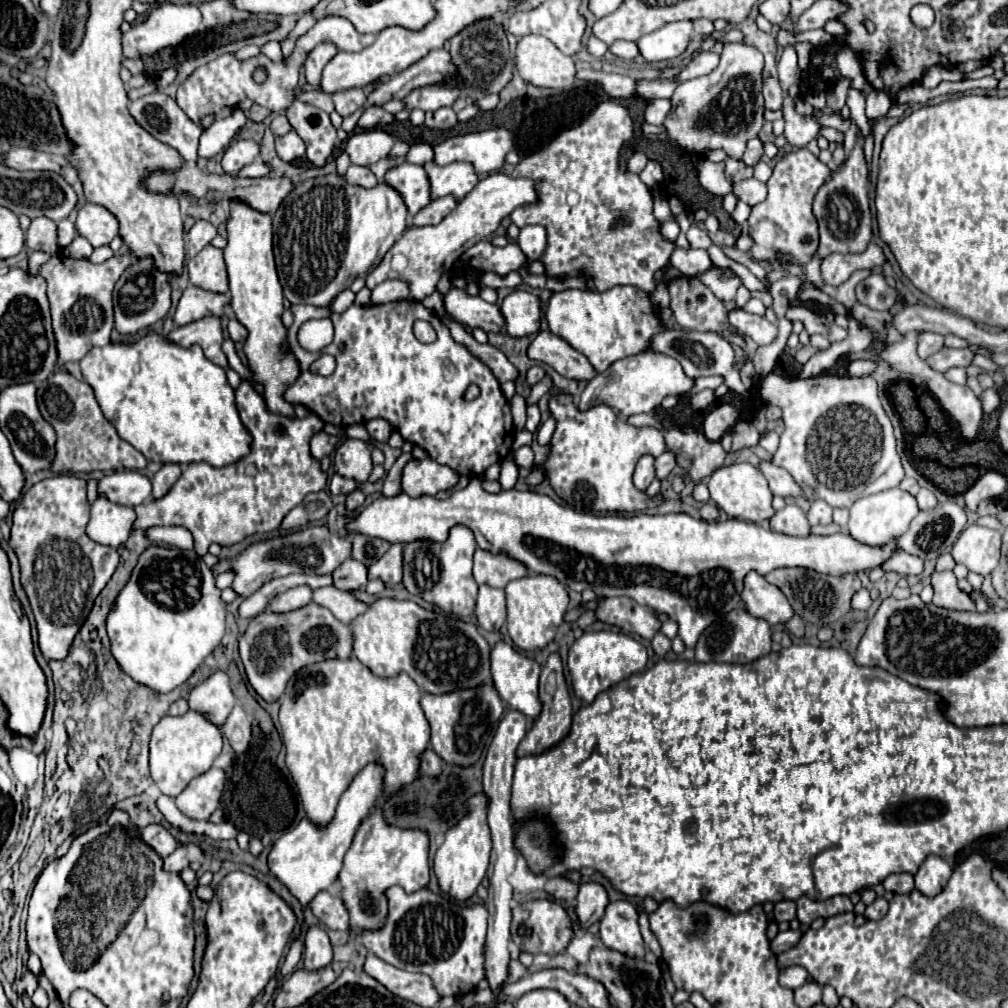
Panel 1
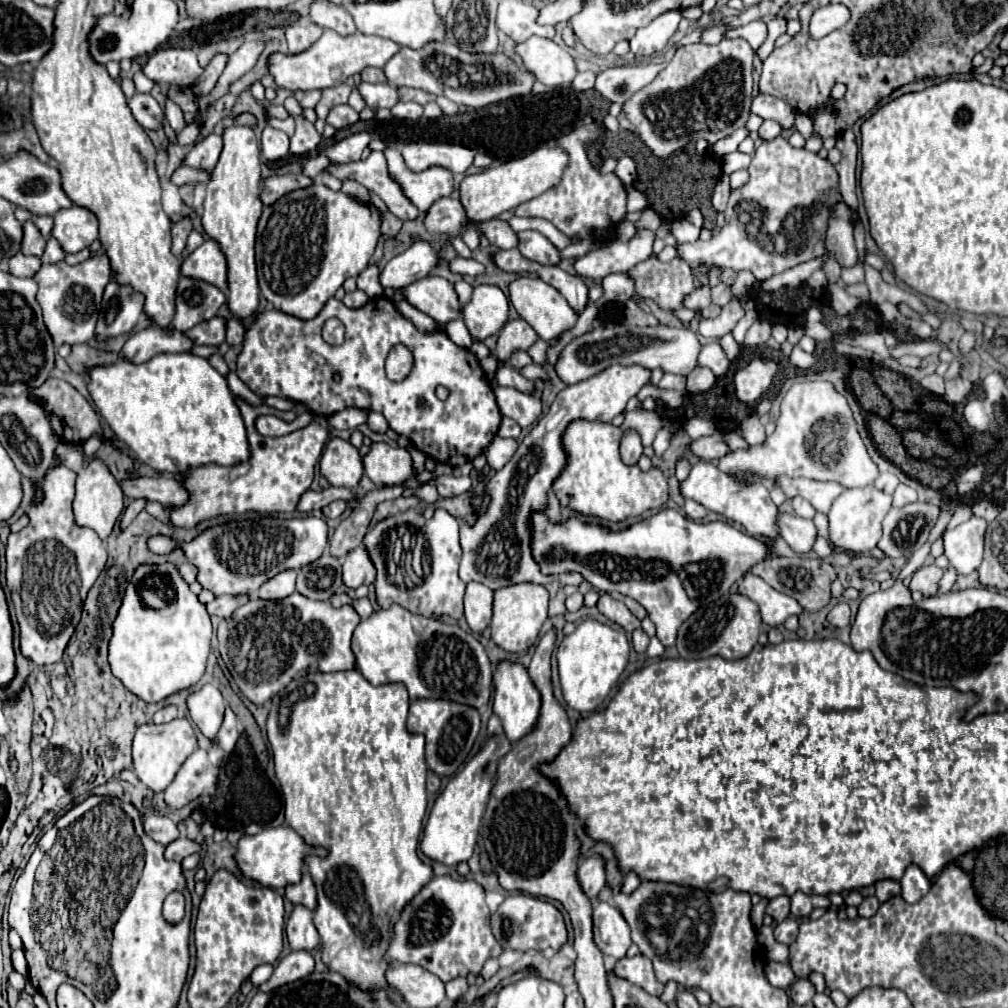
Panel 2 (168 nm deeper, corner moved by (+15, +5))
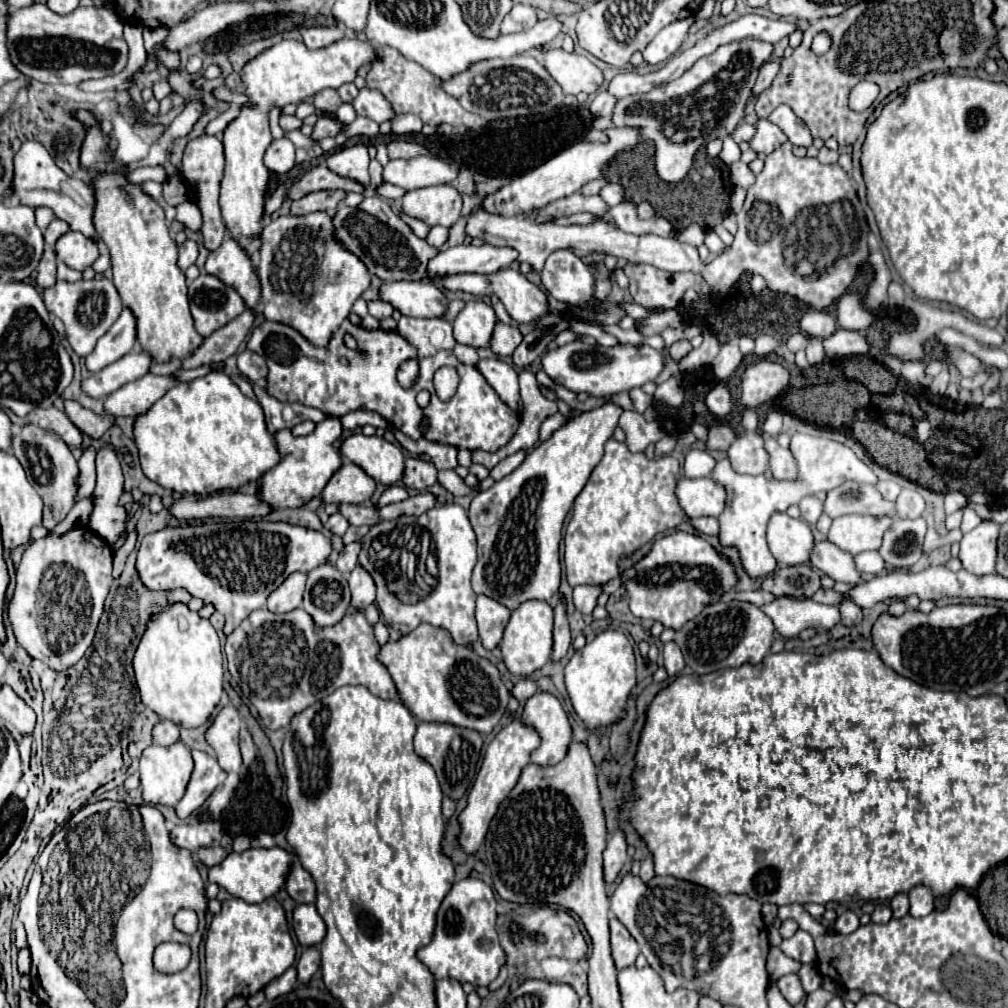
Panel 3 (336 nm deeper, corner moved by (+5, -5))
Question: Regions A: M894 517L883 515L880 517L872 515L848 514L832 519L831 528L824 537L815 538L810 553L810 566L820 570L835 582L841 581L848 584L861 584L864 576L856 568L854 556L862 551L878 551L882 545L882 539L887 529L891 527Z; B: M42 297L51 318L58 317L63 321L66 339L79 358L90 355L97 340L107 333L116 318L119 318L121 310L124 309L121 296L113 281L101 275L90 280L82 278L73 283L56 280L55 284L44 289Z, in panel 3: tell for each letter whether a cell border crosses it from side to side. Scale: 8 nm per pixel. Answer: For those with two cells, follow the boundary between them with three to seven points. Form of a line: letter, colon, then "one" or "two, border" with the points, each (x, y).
A: two, border (824, 537), (839, 547), (853, 556)
B: one

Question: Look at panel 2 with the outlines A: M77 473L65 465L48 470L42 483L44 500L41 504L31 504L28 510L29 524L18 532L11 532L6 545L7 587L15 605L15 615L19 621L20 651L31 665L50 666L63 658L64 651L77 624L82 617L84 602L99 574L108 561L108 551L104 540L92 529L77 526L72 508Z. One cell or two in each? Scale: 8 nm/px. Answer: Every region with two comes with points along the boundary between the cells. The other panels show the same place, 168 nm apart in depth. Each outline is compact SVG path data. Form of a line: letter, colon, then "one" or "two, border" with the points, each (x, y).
A: one

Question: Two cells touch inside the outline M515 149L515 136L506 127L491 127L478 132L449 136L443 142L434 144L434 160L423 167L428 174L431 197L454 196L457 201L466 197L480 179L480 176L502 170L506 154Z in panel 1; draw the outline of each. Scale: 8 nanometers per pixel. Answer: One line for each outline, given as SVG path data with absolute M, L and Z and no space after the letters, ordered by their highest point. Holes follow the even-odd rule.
M491 127L478 132L449 136L443 142L434 144L433 162L440 166L456 161L470 163L476 169L477 175L485 176L502 170L502 166L506 164L506 154L512 149L515 149L514 134L506 127Z
M462 161L444 166L427 162L423 167L428 174L432 199L454 196L457 201L460 201L475 188L480 179L473 165Z

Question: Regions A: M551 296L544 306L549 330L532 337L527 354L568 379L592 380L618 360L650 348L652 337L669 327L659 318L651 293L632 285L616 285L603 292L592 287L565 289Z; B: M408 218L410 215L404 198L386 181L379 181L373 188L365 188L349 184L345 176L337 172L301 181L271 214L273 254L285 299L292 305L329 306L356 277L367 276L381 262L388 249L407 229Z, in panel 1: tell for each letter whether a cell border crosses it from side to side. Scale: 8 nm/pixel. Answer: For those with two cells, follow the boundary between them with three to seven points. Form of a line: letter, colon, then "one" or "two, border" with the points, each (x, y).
A: two, border (548, 330), (565, 339), (587, 359), (597, 372)
B: one

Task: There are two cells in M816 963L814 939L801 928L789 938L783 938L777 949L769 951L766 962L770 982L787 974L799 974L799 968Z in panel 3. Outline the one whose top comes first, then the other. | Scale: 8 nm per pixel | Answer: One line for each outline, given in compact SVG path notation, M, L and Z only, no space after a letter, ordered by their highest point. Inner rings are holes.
M801 928L791 937L783 938L777 949L780 949L788 957L800 961L803 966L816 963L814 939L812 939L810 933L802 931Z
M771 949L767 956L766 971L768 971L770 982L787 974L799 974L799 968L803 966L800 961L788 957L780 949Z

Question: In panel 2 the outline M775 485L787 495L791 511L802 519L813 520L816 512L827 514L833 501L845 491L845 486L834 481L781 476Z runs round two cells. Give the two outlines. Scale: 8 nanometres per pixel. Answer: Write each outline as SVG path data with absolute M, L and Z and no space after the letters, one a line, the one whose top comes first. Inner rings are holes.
M786 476L776 479L775 485L780 486L789 502L793 497L803 496L810 501L816 512L824 514L828 513L833 501L845 491L845 486L841 486L839 482Z
M803 496L793 497L793 500L790 501L790 505L793 505L793 509L790 508L791 511L799 517L802 517L802 519L813 520L813 516L816 514L816 509L814 509L810 501Z

